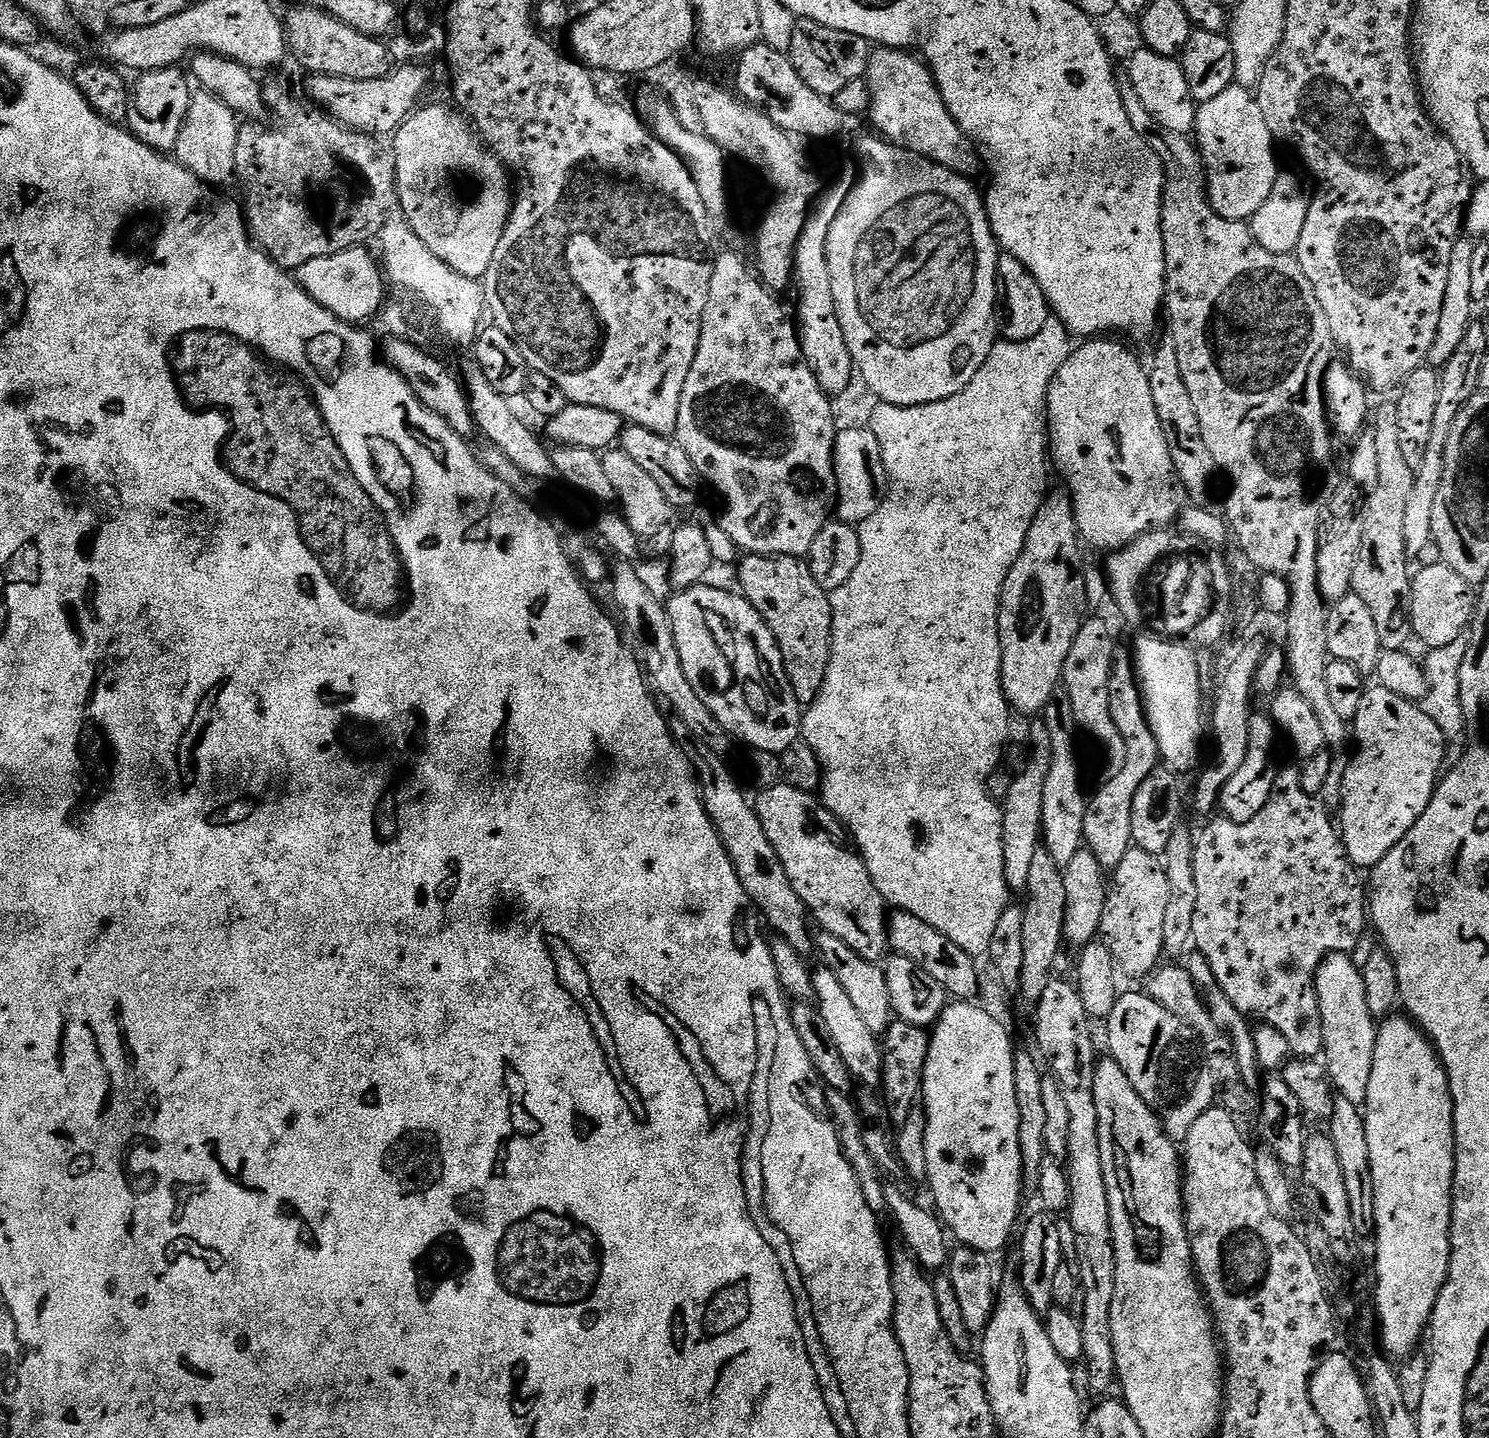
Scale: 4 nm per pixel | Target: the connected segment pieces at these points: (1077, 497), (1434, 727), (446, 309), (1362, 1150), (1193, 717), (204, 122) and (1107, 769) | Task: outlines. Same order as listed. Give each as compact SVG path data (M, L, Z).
M1088 338L1081 346L1073 347L1070 358L1062 362L1062 370L1053 378L1051 386L1048 388L1048 411L1046 413L1046 431L1050 441L1050 456L1060 467L1060 472L1064 475L1067 491L1072 497L1072 509L1076 515L1076 531L1083 543L1092 548L1101 548L1104 554L1111 554L1127 544L1133 544L1139 536L1145 532L1163 529L1164 524L1168 524L1179 517L1186 504L1186 493L1178 483L1176 467L1170 458L1170 450L1166 446L1166 434L1162 434L1162 422L1158 422L1158 413L1154 410L1154 397L1150 394L1150 382L1145 365L1140 365L1140 360L1116 338Z
M1382 685L1373 687L1365 689L1358 714L1352 721L1354 751L1344 771L1338 805L1338 831L1344 839L1346 854L1352 865L1361 870L1375 868L1386 854L1390 854L1390 850L1394 850L1394 846L1398 846L1398 842L1402 842L1402 838L1406 838L1418 818L1422 818L1445 771L1444 755L1450 751L1442 730L1438 730L1438 722L1434 722L1419 703L1404 699Z
M402 214L388 217L380 230L379 244L384 254L382 260L386 265L386 274L391 283L393 280L402 291L409 292L418 303L428 307L437 330L450 343L471 349L482 328L480 319L485 319L486 316L483 287L473 277L450 270L450 266L446 266L442 258L434 258L434 254L430 254L430 249L426 247L426 242L422 242L422 238L414 234L410 222Z
M1337 1095L1332 1117L1326 1122L1326 1132L1334 1142L1334 1150L1338 1150L1338 1166L1342 1166L1342 1182L1346 1186L1346 1198L1350 1202L1356 1235L1360 1238L1371 1237L1376 1231L1374 1178L1370 1170L1370 1145L1366 1142L1366 1122L1361 1105Z
M1151 634L1138 636L1134 647L1136 679L1159 755L1168 759L1165 760L1167 767L1173 772L1195 773L1201 767L1204 732L1206 736L1206 700L1204 704L1204 692L1200 689L1200 664L1195 656L1197 653L1184 642L1162 640Z
M197 91L190 102L190 110L186 110L186 122L182 122L182 134L178 134L174 159L209 186L233 183L236 147L241 131L241 121L230 110L230 106L226 106L226 102L206 91Z
M1085 619L1070 646L1070 654L1066 654L1062 681L1063 691L1070 698L1070 706L1074 706L1074 718L1078 718L1080 727L1098 745L1099 755L1100 752L1104 755L1104 780L1114 778L1114 774L1122 770L1126 758L1122 734L1118 734L1118 726L1114 726L1114 718L1110 718L1110 674L1117 647L1118 641L1112 637L1106 621Z

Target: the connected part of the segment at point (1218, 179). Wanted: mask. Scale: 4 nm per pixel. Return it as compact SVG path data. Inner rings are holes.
M1233 86L1222 90L1218 98L1199 105L1194 139L1208 169L1208 197L1214 210L1227 220L1251 221L1258 206L1270 198L1274 182L1282 175L1276 157L1278 141L1270 134L1255 95L1247 88Z

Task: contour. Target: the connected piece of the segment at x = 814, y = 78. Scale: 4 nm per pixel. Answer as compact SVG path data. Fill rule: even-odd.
M797 19L794 38L790 38L790 50L787 52L794 70L798 70L802 82L818 94L835 98L850 82L867 77L868 63L874 48L869 40L846 30L834 30L834 26L822 26L813 20Z

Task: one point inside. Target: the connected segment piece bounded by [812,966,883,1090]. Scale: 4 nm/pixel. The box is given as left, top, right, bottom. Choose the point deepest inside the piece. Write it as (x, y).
(861, 1049)

